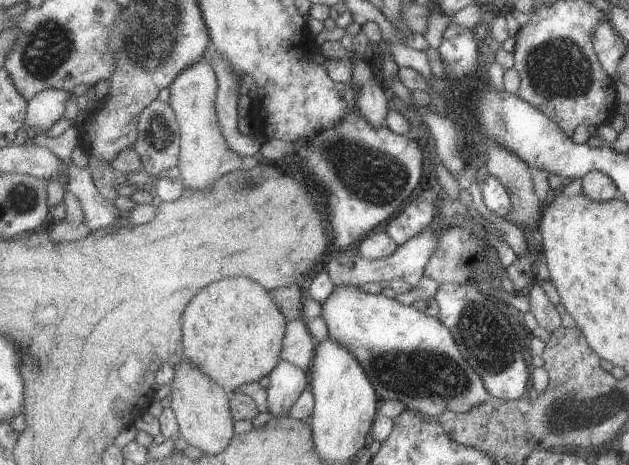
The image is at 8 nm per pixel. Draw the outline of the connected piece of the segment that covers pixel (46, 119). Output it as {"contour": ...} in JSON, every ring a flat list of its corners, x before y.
{"contour":[[51,88,40,92,33,100,30,100,28,112,28,126,40,128,46,132,46,128,53,128,61,118,65,118,67,102,71,98,71,93,61,88]]}

